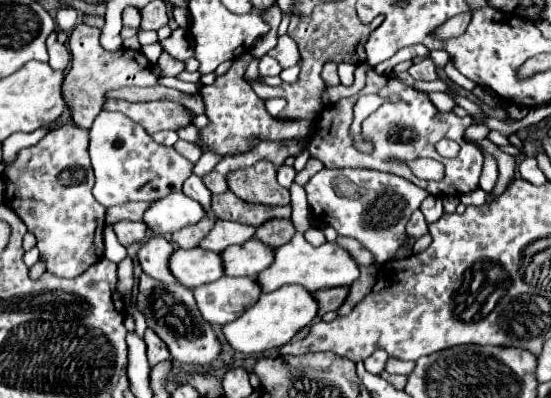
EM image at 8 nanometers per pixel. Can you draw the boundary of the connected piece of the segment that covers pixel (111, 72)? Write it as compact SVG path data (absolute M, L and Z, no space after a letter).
M77 25L69 37L69 51L71 51L71 65L67 69L65 81L63 81L63 93L65 97L71 99L87 99L87 101L67 101L71 105L71 119L73 123L77 123L79 127L89 129L91 123L95 121L95 117L99 115L101 107L103 107L103 93L113 91L113 89L121 89L121 87L129 87L129 85L139 85L139 87L147 87L147 85L155 85L157 83L157 75L153 73L151 63L147 61L147 57L141 51L127 51L127 49L119 49L119 51L105 51L99 45L99 35L101 31L97 27L87 27L87 25Z

